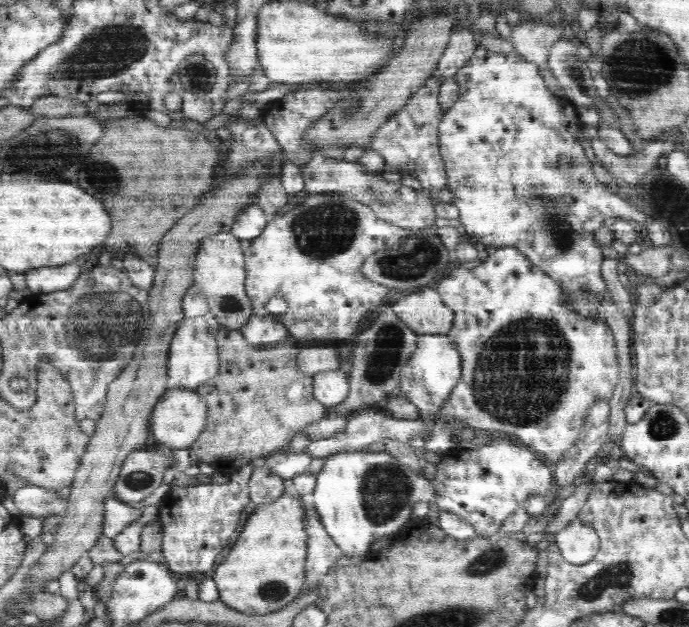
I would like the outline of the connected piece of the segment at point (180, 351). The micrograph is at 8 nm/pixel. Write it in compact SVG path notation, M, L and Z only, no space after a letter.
M208 312L192 318L184 317L172 337L167 362L168 389L188 389L197 391L199 386L208 383L219 371L219 350L217 334L222 326L215 316Z

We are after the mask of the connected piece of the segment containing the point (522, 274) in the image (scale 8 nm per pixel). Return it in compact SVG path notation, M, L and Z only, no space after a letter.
M506 246L496 249L493 254L487 256L484 262L472 270L454 270L444 278L442 282L434 284L435 289L440 293L444 304L454 311L454 322L452 328L447 332L449 339L456 345L456 350L461 356L462 374L456 388L452 390L448 402L444 402L440 414L436 416L436 421L462 422L468 424L472 429L481 429L492 433L498 431L504 433L503 436L514 438L528 446L532 451L549 457L559 455L568 448L572 448L584 430L584 418L588 416L588 410L596 404L596 400L610 401L616 384L618 384L619 366L617 361L617 350L613 332L608 328L606 321L598 318L588 318L581 316L573 308L568 308L563 300L563 288L556 284L543 270L532 264L516 247Z

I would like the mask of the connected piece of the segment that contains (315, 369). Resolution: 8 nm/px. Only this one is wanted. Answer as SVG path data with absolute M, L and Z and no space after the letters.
M312 344L299 349L296 364L303 373L308 375L334 371L345 366L343 359L338 354L338 350L332 346Z

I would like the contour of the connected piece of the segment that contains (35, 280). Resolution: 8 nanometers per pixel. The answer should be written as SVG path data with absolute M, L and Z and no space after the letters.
M66 264L56 268L36 268L26 272L26 286L33 294L62 291L70 288L81 275L78 264Z

